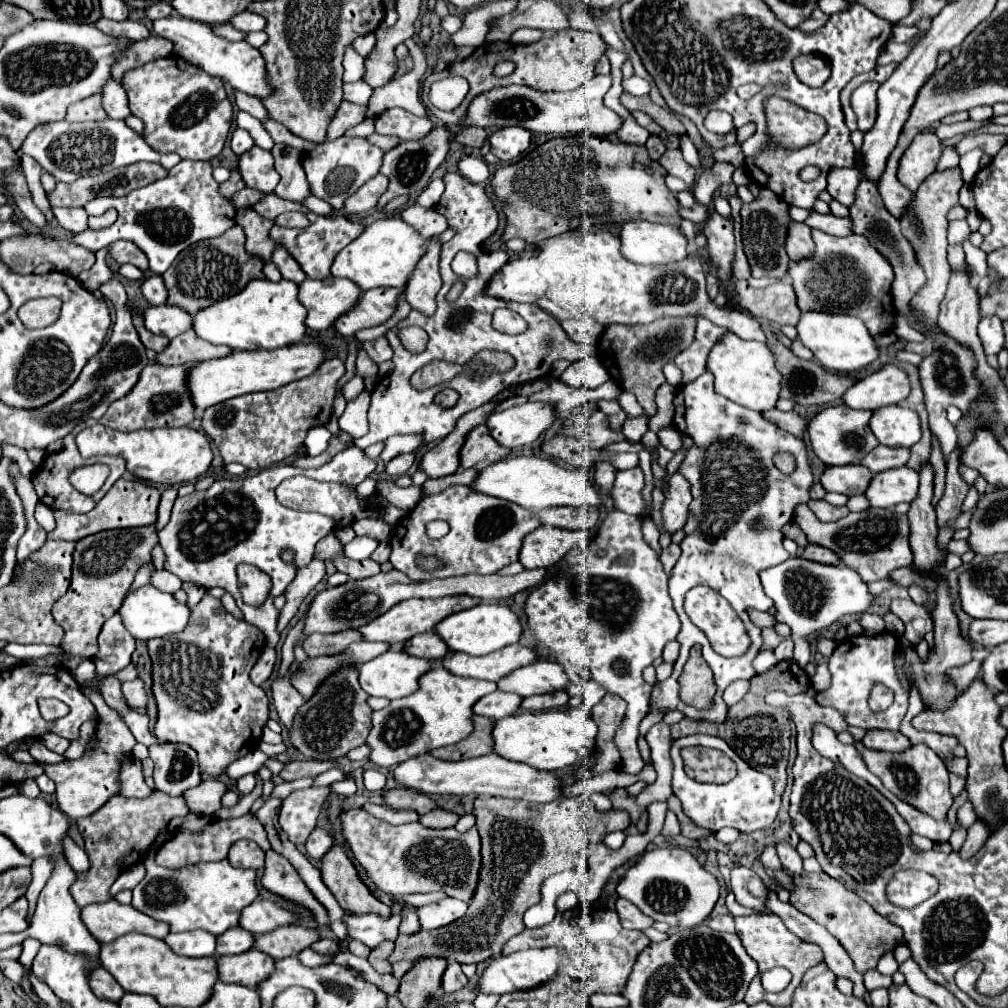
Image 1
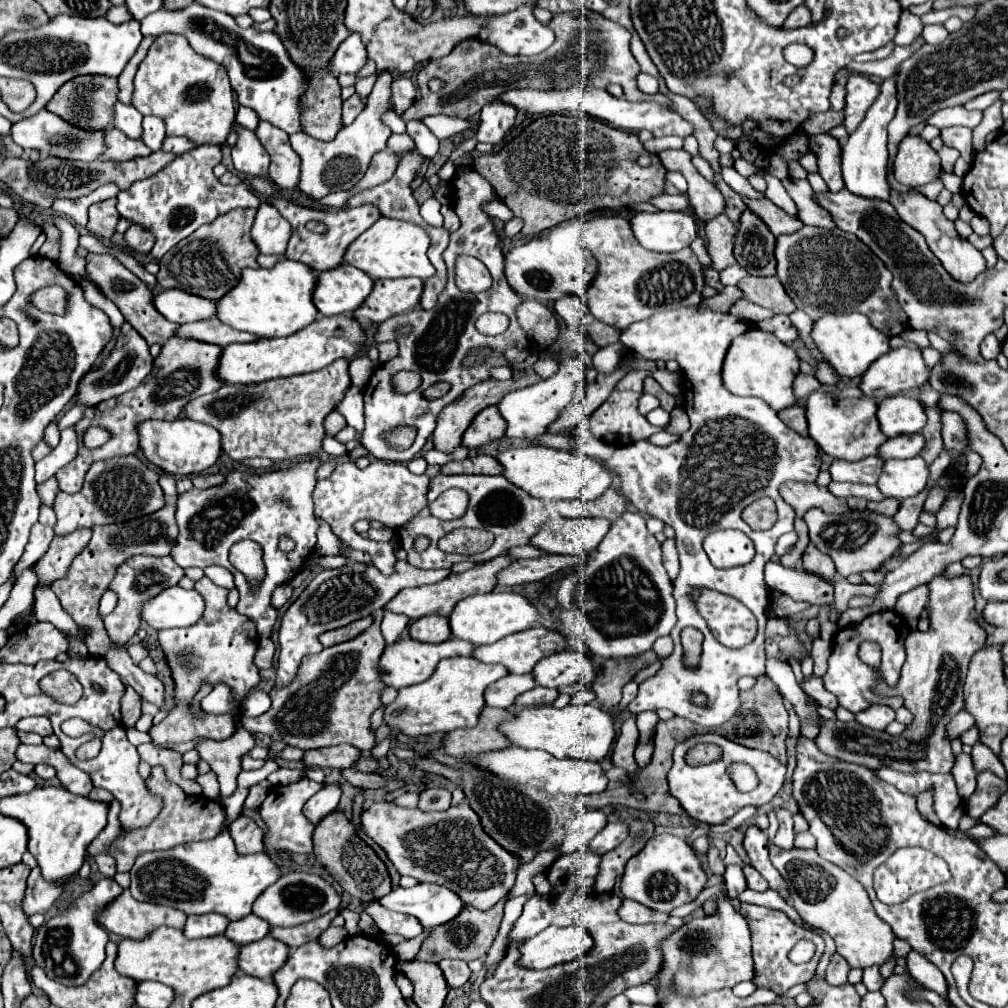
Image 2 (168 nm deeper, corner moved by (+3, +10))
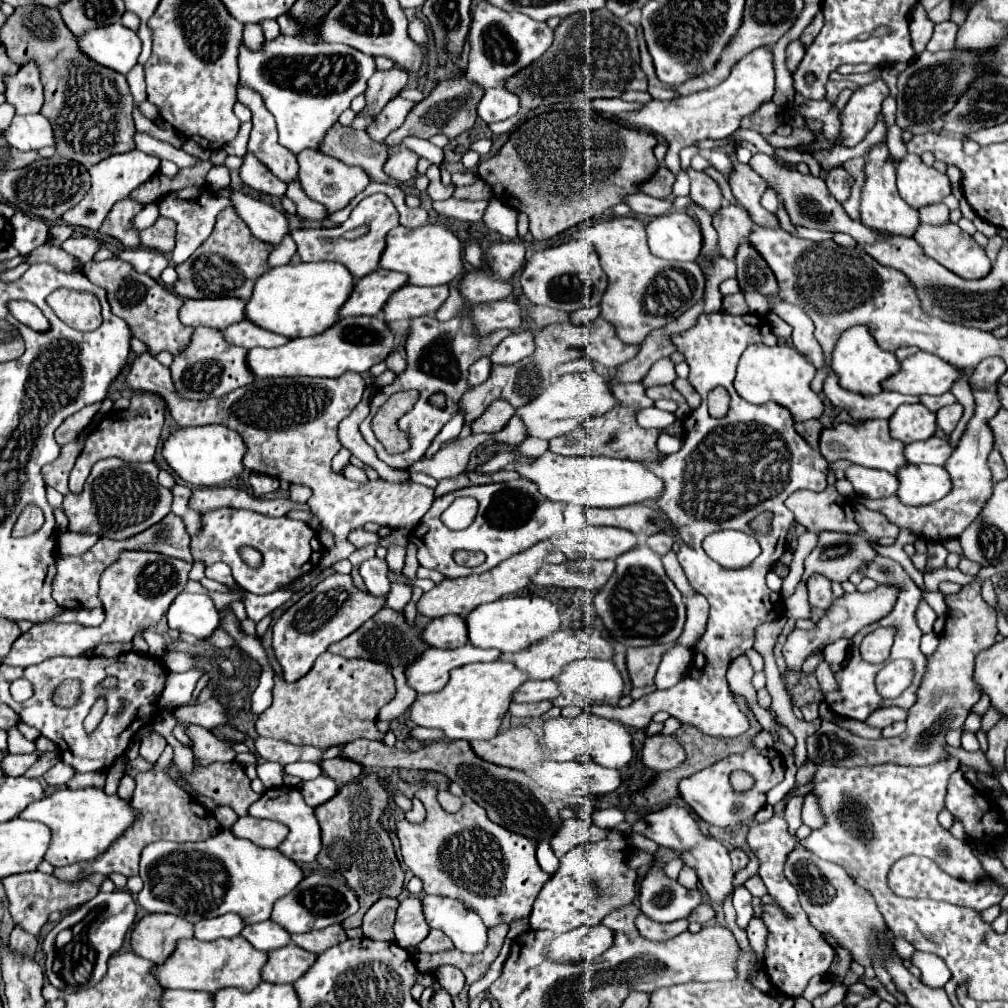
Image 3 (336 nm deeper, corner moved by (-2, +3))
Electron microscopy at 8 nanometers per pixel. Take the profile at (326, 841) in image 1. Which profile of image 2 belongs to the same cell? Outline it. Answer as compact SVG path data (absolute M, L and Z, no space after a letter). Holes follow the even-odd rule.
M323 785L321 793L315 793L307 803L305 803L305 817L317 825L321 819L325 819L327 815L331 815L335 809L337 809L337 803L339 803L339 797L341 797L341 789L335 787L335 785Z

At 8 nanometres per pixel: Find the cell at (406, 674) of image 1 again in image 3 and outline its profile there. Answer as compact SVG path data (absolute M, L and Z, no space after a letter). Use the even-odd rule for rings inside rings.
M470 642L454 650L430 648L414 664L410 664L410 668L406 668L408 686L414 688L418 694L440 692L446 686L452 668L472 664L472 662L494 662L498 660L500 654L502 652L498 652L496 648L484 650L472 646Z

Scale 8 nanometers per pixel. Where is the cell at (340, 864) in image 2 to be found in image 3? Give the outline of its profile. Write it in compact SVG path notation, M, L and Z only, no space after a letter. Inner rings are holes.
M362 772L358 782L340 786L334 798L314 808L322 830L322 850L316 860L324 868L340 872L360 900L360 910L342 922L346 930L360 928L364 912L376 900L382 896L398 898L404 886L404 872L394 854L392 840L380 824L380 818L388 808L388 798L388 786L380 776L374 772Z

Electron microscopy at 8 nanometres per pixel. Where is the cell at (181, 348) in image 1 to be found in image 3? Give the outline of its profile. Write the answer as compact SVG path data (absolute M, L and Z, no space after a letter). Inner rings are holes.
M242 320L238 324L232 324L230 328L222 330L222 334L226 336L226 340L230 340L232 344L238 344L242 348L256 348L256 346L264 346L264 348L272 348L272 346L282 346L286 344L290 338L268 332L264 328L258 328L256 324L252 324L250 320Z

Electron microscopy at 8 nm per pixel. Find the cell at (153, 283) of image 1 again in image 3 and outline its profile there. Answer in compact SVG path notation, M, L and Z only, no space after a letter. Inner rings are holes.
M136 248L136 250L124 250L118 254L118 258L130 262L136 272L144 272L152 276L154 280L160 280L162 270L170 264L170 260L156 250L146 250L146 248Z

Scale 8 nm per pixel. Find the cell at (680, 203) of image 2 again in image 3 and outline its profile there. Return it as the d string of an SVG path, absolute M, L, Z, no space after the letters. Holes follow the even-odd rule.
M642 192L624 196L624 204L628 204L634 214L638 214L638 216L652 216L652 218L654 216L662 216L662 214L666 214L666 212L670 212L674 208L670 202L646 196Z

